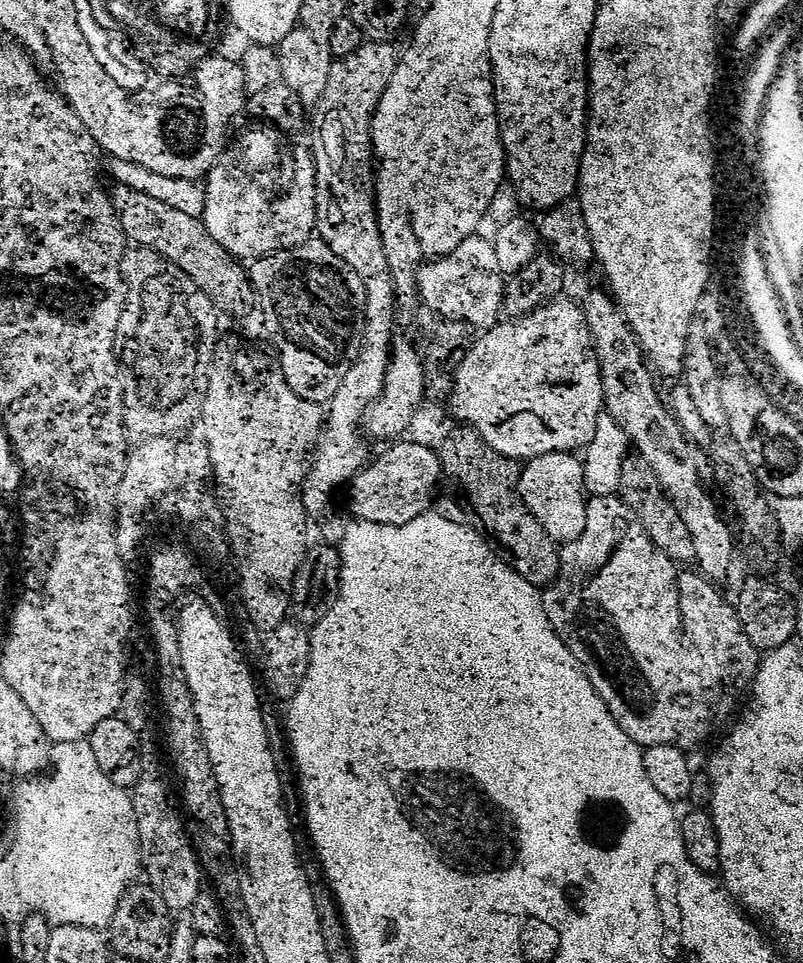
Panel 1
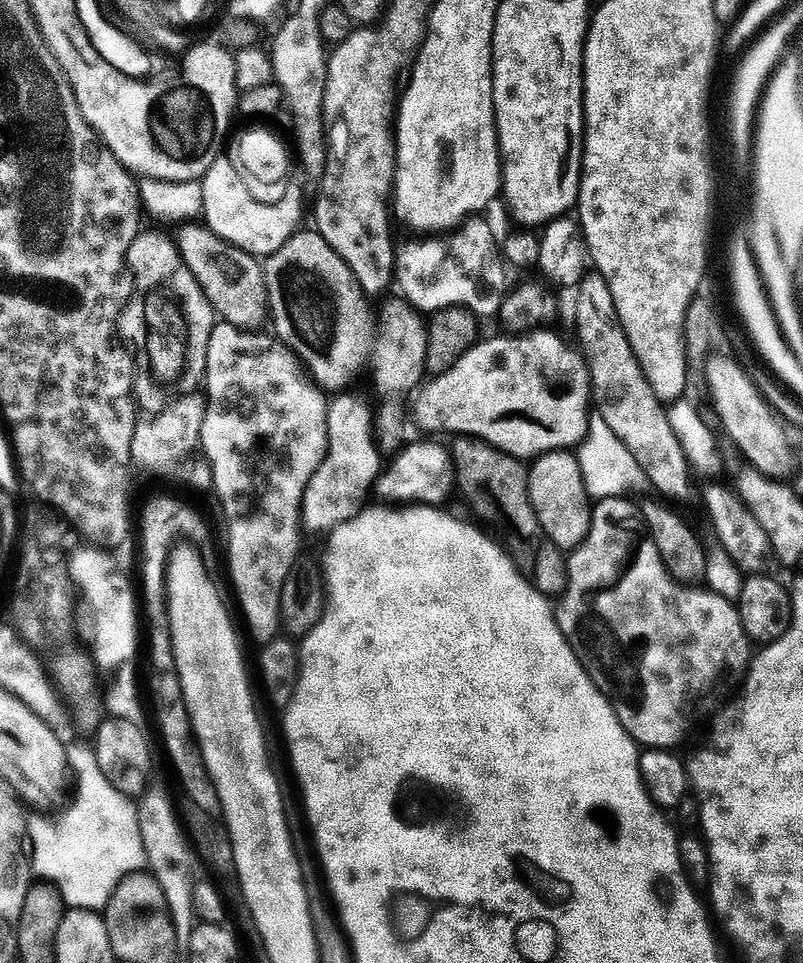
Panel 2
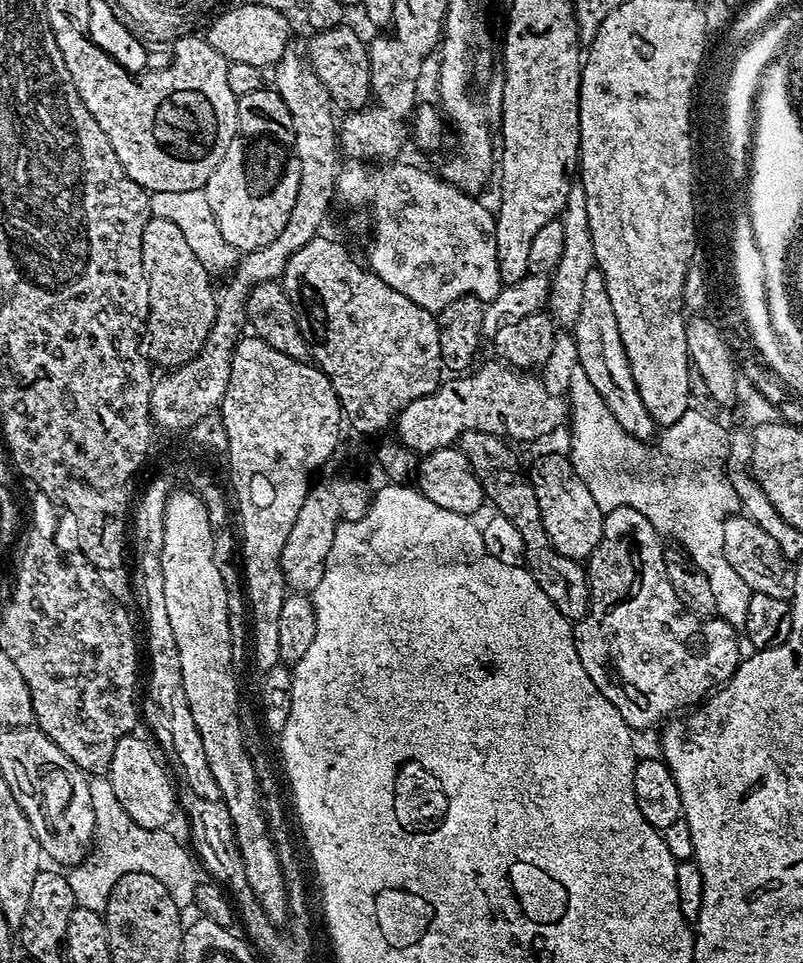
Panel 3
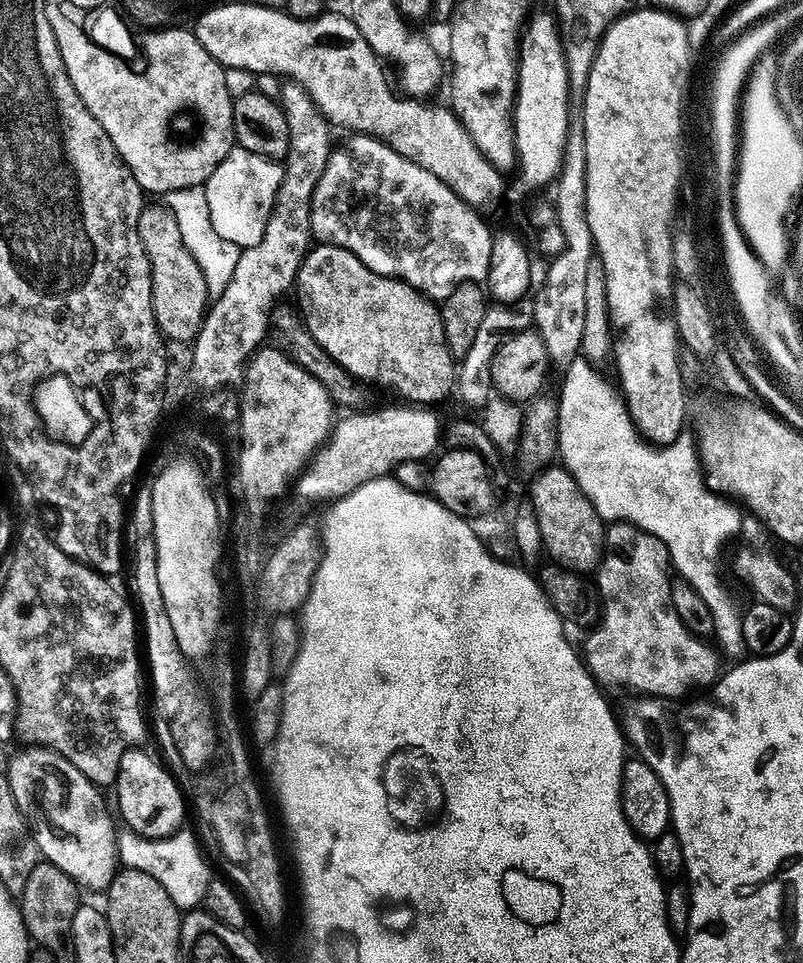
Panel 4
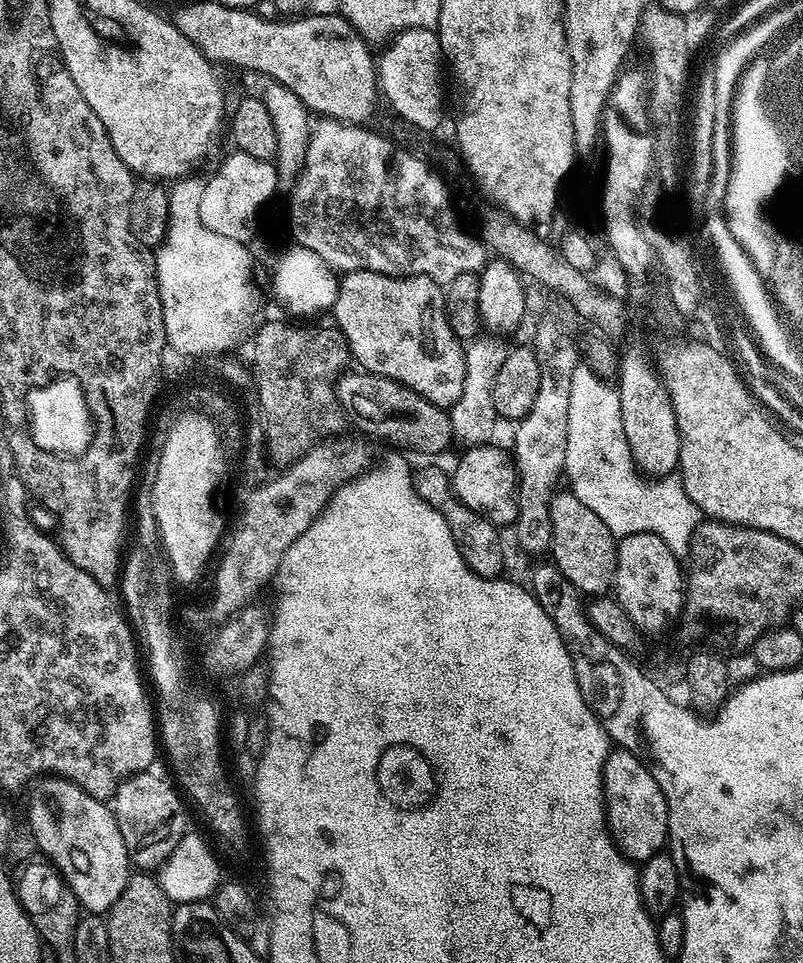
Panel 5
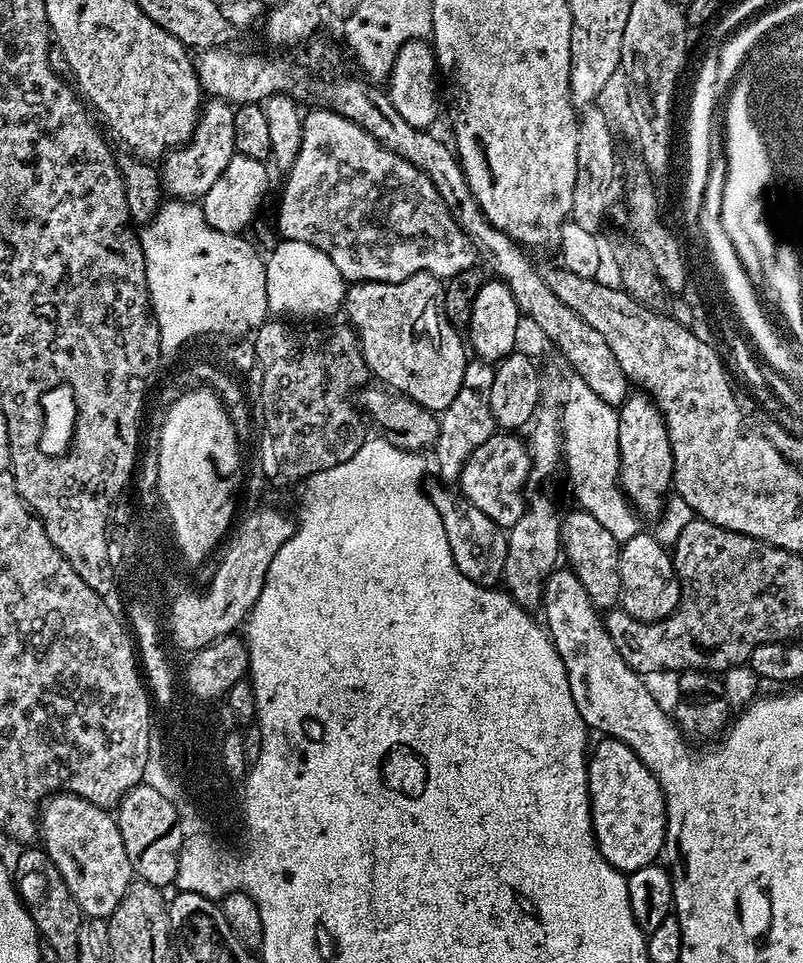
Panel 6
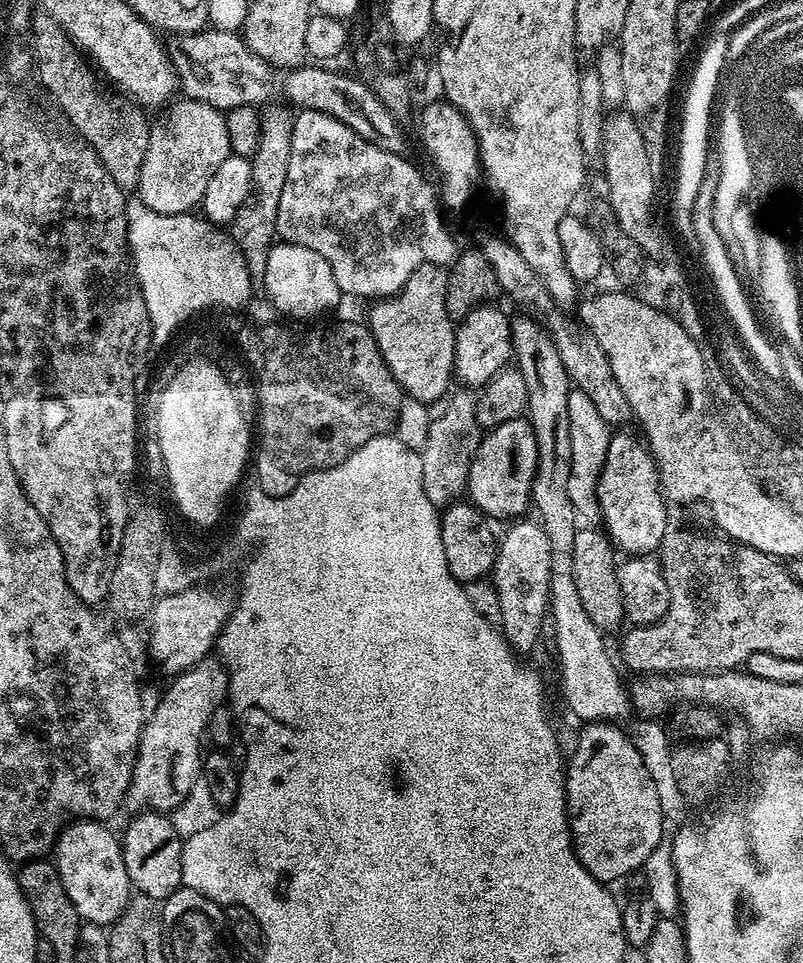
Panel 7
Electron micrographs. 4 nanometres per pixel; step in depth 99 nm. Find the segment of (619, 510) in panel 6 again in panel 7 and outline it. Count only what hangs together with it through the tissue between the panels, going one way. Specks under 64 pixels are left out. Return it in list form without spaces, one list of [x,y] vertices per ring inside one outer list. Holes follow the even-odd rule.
[[[575,390],[568,393],[568,409],[570,410],[570,506],[574,506],[577,525],[596,526],[601,523],[600,507],[596,497],[596,487],[600,478],[600,471],[606,458],[610,425],[604,421],[602,414],[586,394]]]

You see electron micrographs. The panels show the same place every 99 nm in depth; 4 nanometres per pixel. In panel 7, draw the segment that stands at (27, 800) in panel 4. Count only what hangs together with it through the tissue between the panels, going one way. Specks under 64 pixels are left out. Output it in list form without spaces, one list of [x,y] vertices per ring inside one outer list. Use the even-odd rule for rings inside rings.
[[[80,818],[69,823],[54,845],[54,863],[81,921],[111,926],[126,910],[134,889],[126,874],[121,841],[104,824],[107,823],[96,818]]]

